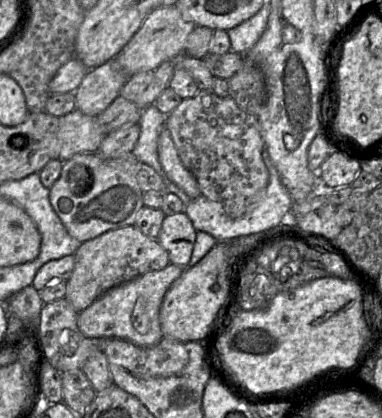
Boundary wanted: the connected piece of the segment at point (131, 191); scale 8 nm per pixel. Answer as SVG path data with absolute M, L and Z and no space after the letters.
M97 152L79 153L62 162L60 177L50 189L49 200L72 237L82 243L109 230L135 225L138 212L144 206L144 192L137 180L139 160L132 153L113 159L103 158Z

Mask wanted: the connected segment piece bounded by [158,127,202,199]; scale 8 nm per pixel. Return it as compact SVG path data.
M167 127L159 135L158 154L161 165L171 181L191 199L202 194L196 178L182 163Z

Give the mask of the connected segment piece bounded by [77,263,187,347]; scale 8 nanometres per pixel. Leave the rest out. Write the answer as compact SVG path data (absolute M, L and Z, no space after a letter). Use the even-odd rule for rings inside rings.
M170 263L162 270L150 271L126 283L109 289L78 314L78 328L86 337L89 338L119 338L128 340L142 347L150 347L157 344L163 338L159 316L164 296L186 268L187 267L181 267L179 265Z

